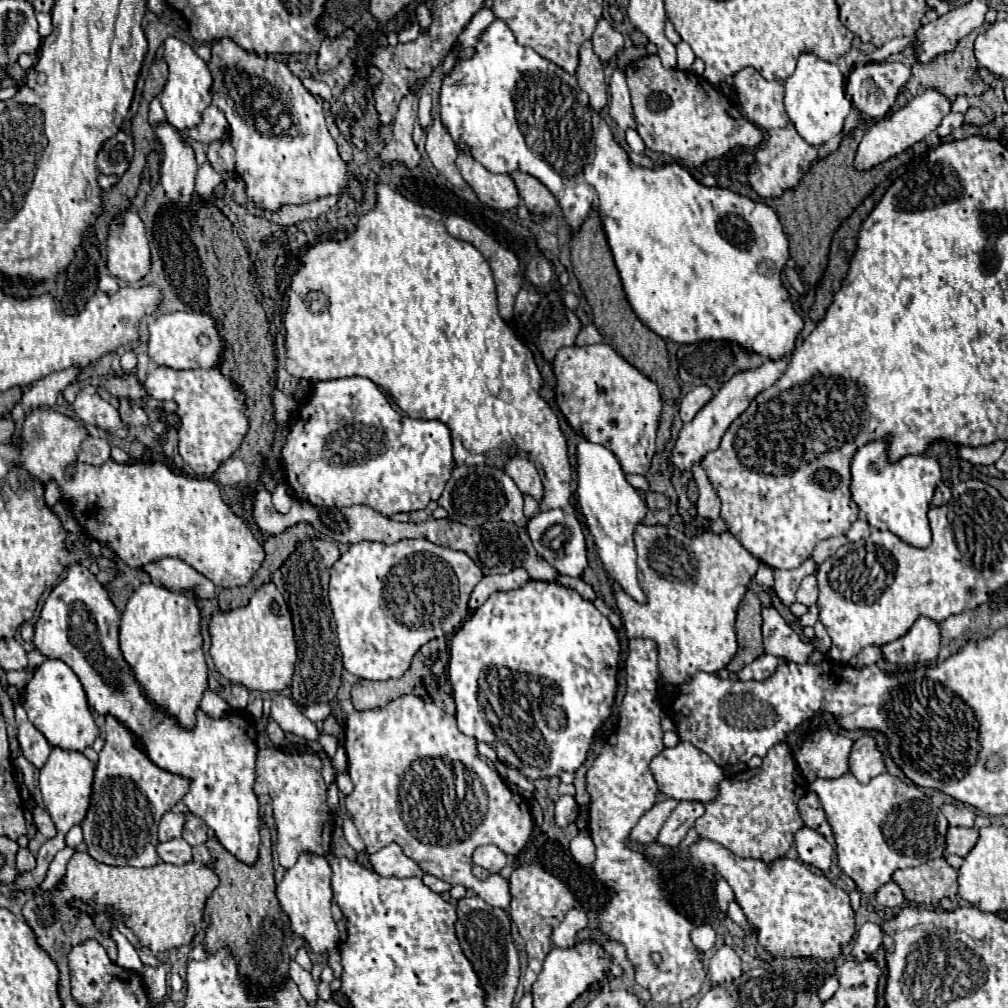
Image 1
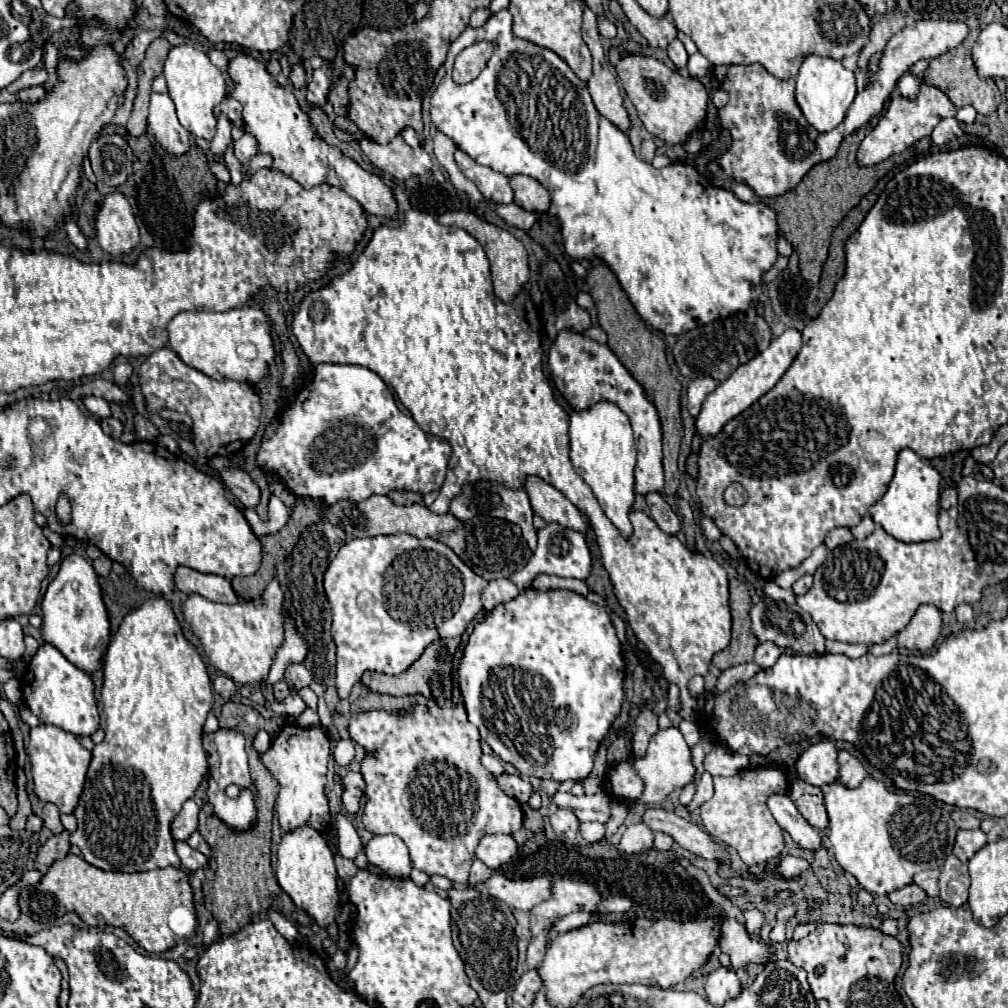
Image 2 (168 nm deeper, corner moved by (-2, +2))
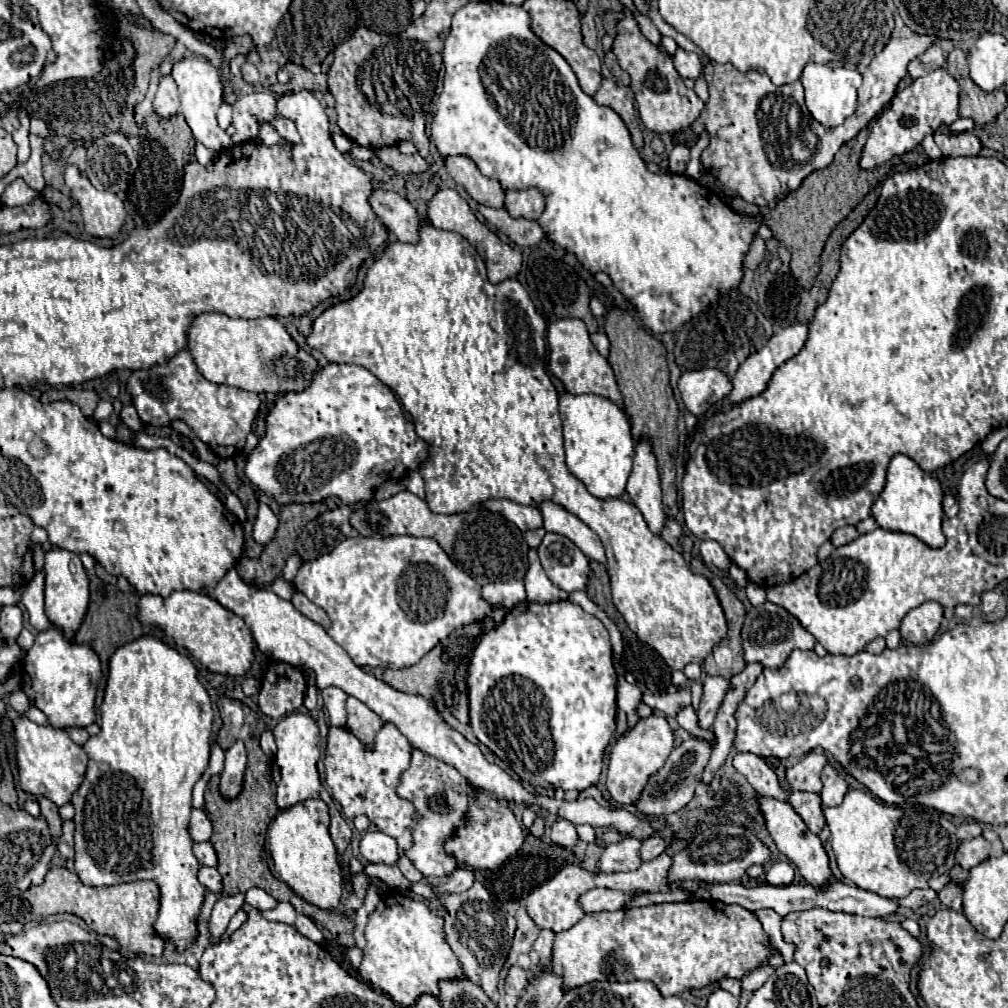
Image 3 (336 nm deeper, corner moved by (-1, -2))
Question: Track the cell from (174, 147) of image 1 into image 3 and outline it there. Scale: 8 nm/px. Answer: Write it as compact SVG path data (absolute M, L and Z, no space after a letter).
M164 75L160 79L160 87L154 99L154 111L162 117L172 117L176 115L180 107L180 99L178 99L178 91L176 91L176 83L172 79L172 75Z

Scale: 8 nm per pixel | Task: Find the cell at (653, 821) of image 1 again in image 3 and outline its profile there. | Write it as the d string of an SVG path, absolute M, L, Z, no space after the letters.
M626 837L616 845L608 845L600 855L596 867L602 873L618 873L618 871L636 871L642 863L640 855L640 841Z

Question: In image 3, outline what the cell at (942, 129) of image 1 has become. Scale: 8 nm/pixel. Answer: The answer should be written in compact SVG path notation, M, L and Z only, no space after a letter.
M938 129L934 133L934 139L944 157L978 155L982 149L978 137L972 133L946 133L944 129Z

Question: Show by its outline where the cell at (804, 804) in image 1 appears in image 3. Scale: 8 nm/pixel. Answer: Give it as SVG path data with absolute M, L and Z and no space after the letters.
M792 791L788 797L794 811L802 817L802 821L808 825L812 833L820 833L826 825L822 807L820 807L820 795L818 793L806 793L806 791Z

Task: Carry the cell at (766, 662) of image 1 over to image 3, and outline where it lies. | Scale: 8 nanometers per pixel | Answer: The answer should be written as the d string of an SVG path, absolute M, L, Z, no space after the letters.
M706 677L702 685L704 685L704 693L698 709L698 725L702 729L710 729L714 723L716 711L724 699L724 693L730 687L730 681L726 681L724 677Z

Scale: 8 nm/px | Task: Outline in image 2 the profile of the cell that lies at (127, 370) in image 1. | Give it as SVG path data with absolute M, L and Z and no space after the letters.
M119 363L119 365L115 365L115 369L113 369L115 383L117 383L117 385L121 385L121 387L125 387L125 383L127 383L127 381L129 381L129 377L131 377L131 373L133 373L131 363Z

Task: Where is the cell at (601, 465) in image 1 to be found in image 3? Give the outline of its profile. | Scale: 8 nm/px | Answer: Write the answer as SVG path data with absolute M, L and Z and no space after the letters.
M568 391L560 395L558 411L564 427L566 465L570 473L576 475L586 489L600 499L620 497L626 489L634 459L634 441L624 411L600 395L572 395Z

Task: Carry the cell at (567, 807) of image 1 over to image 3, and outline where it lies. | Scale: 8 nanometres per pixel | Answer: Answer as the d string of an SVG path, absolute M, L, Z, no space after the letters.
M558 819L554 825L552 825L552 833L550 833L552 841L560 847L574 847L578 843L578 833L576 833L576 827L572 823L568 823L566 819Z

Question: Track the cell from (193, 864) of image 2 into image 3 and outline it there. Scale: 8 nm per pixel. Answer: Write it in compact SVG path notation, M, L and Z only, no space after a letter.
M200 867L198 879L200 879L200 883L208 891L212 891L212 893L220 893L222 891L222 877L220 877L220 873L218 873L216 867Z

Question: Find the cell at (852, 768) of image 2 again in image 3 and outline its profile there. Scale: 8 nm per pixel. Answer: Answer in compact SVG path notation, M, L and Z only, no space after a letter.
M826 765L822 775L822 791L820 791L820 797L822 797L822 807L832 807L832 805L840 805L846 791L848 791L848 785L846 781L836 773L836 769L832 765Z

